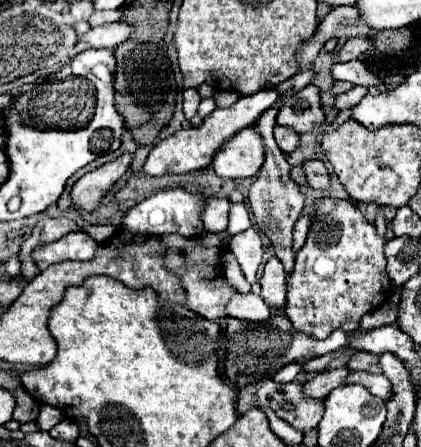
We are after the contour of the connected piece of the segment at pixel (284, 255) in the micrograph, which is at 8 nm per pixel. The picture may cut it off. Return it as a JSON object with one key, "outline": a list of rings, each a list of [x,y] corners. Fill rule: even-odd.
{"outline":[[[282,96],[282,100],[274,108],[270,108],[266,114],[262,114],[262,118],[258,118],[258,122],[256,122],[256,130],[262,134],[264,144],[266,144],[266,160],[258,174],[258,180],[250,188],[248,202],[250,202],[250,208],[256,218],[258,228],[270,238],[270,242],[276,250],[276,256],[284,264],[286,276],[290,276],[294,270],[294,260],[296,260],[296,252],[292,250],[292,228],[294,228],[294,222],[302,214],[304,194],[302,194],[300,186],[290,178],[290,164],[286,162],[282,150],[278,148],[278,144],[274,142],[274,136],[272,136],[272,128],[276,126],[276,114],[280,110],[280,104],[284,104],[284,100],[286,100],[286,96]]]}

